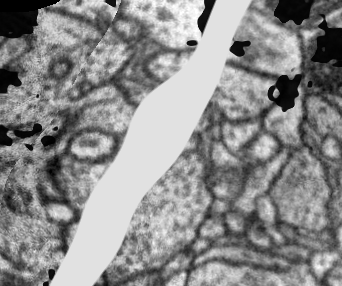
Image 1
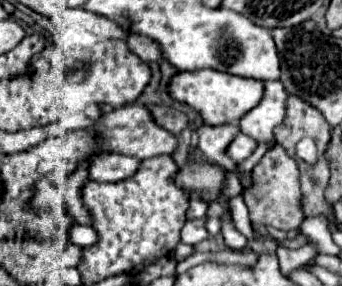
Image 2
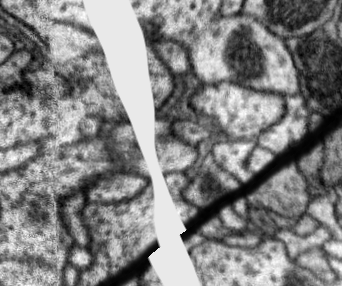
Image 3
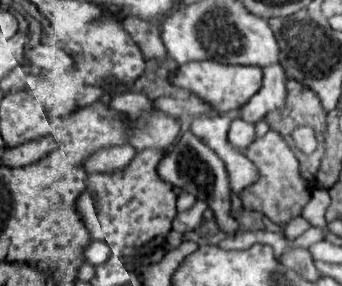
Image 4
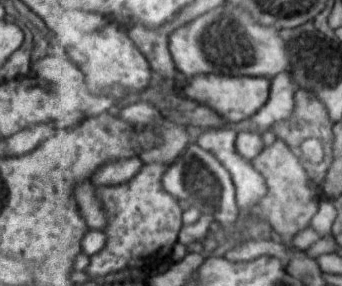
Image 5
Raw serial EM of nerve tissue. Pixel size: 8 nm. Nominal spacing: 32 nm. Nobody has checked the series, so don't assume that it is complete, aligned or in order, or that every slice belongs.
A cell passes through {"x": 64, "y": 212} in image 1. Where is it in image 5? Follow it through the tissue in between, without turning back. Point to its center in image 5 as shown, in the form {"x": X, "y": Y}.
{"x": 94, "y": 243}

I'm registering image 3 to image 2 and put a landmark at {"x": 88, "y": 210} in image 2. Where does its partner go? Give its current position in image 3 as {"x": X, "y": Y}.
{"x": 82, "y": 229}

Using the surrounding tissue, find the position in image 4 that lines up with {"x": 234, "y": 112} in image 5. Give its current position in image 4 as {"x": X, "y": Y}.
{"x": 228, "y": 101}

